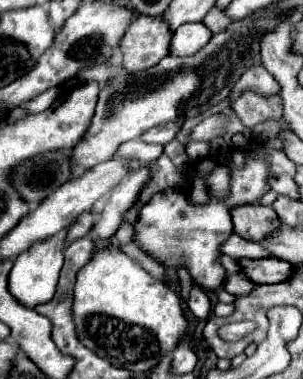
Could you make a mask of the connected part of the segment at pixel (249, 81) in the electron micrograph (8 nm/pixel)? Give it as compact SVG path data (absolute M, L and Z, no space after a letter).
M258 61L256 65L252 65L240 77L240 83L236 83L236 91L244 91L244 89L250 89L250 91L260 93L260 95L276 95L278 93L278 83L266 71L266 67L262 67L262 63Z

